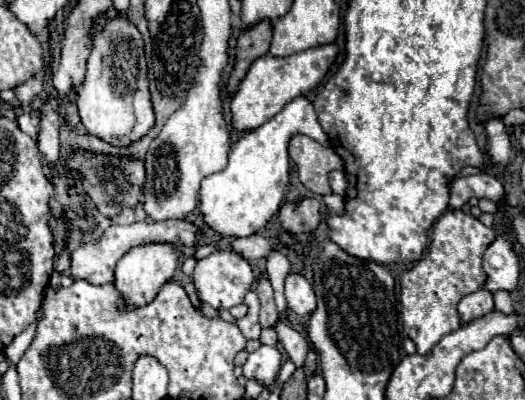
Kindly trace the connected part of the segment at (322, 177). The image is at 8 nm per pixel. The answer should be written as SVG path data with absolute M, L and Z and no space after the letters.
M295 135L289 141L289 155L297 163L299 179L309 191L317 195L331 193L327 173L343 169L343 159L333 147L323 147L307 135Z

